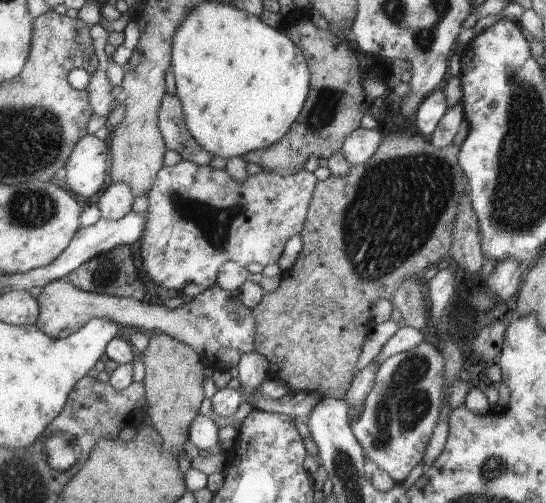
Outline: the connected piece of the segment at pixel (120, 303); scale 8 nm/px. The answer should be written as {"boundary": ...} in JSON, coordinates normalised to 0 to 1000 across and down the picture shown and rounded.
{"boundary":[[[103,555],[84,563],[77,571],[77,581],[68,588],[70,604],[75,606],[75,620],[70,626],[70,636],[62,644],[66,652],[75,654],[84,668],[99,670],[104,674],[117,674],[125,666],[132,666],[145,652],[156,648],[165,634],[196,632],[209,638],[218,652],[222,648],[242,648],[249,656],[262,660],[282,660],[289,656],[291,662],[304,662],[308,668],[319,670],[319,676],[330,678],[337,684],[348,686],[352,692],[361,692],[361,698],[370,704],[385,706],[385,724],[396,736],[418,736],[425,728],[434,728],[443,708],[462,702],[467,696],[465,680],[469,666],[469,640],[463,634],[462,616],[451,612],[441,602],[436,577],[412,579],[397,565],[388,571],[375,573],[368,583],[352,590],[344,600],[337,600],[330,608],[311,614],[297,606],[280,606],[249,596],[238,590],[211,590],[189,584],[172,584],[167,581],[152,579],[128,559],[115,559]]]}

